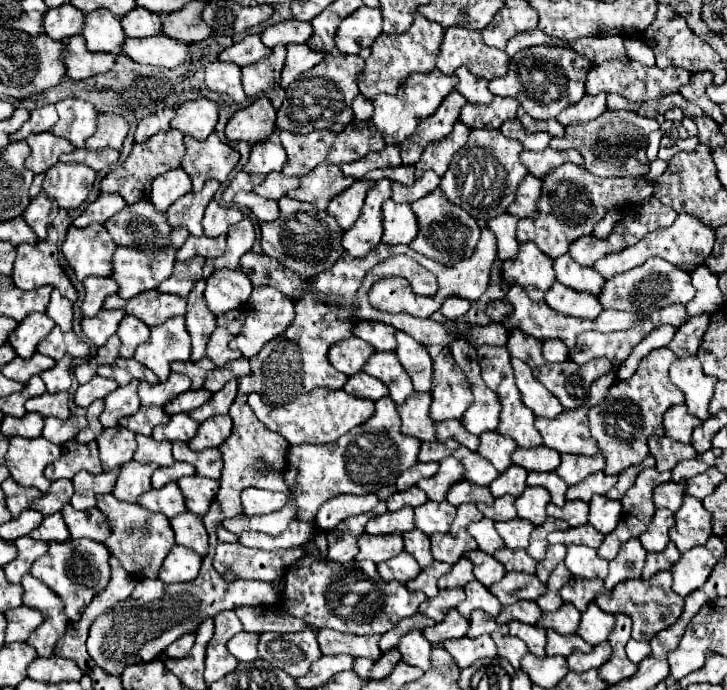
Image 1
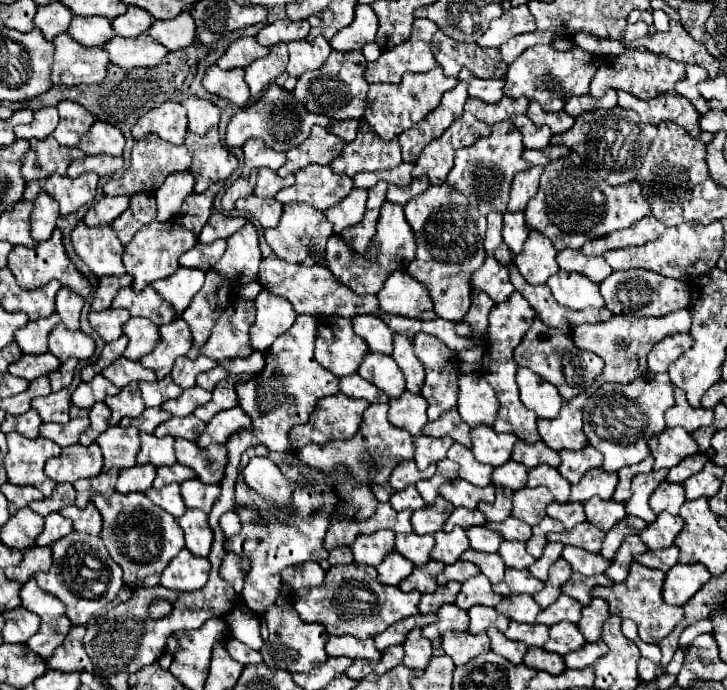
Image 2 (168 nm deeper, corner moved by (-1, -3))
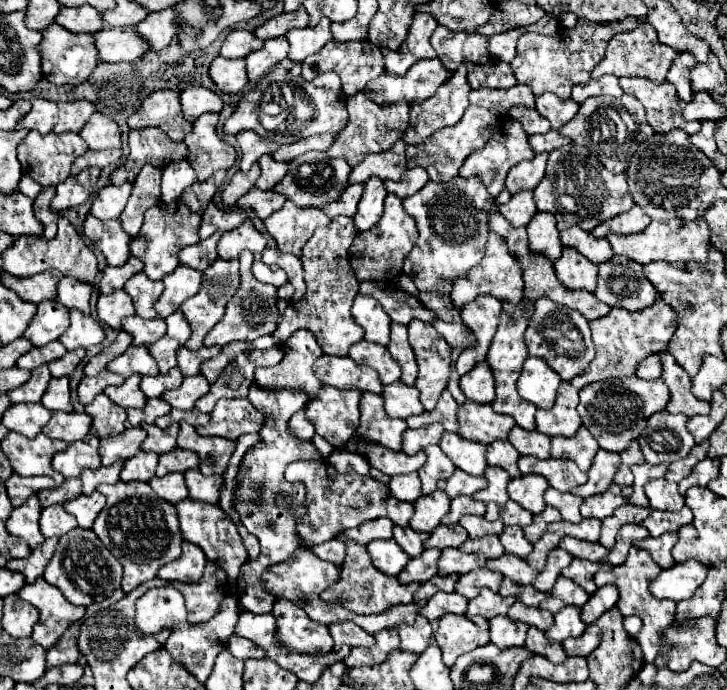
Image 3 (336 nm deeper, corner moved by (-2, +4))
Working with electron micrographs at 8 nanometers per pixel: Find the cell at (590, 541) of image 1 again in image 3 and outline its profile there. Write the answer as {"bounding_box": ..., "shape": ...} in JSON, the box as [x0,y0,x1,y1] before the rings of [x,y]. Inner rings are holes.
{"bounding_box":[548,518,600,542],"shape":[[[586,518],[578,524],[572,524],[572,522],[554,522],[554,524],[548,524],[548,530],[550,532],[556,532],[556,530],[562,530],[564,534],[568,536],[574,536],[578,540],[588,540],[588,542],[598,542],[598,536],[600,536],[600,520],[596,518]]]}

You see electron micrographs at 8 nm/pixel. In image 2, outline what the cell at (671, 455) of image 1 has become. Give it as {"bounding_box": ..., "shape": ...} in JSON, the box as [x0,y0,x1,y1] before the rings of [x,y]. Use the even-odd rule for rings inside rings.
{"bounding_box":[649,427,697,469],"shape":[[[673,427],[673,429],[663,429],[663,433],[655,435],[653,439],[649,439],[649,449],[651,455],[655,457],[655,465],[653,469],[671,469],[677,463],[681,463],[685,457],[695,455],[697,443],[695,439],[683,431],[683,427]]]}

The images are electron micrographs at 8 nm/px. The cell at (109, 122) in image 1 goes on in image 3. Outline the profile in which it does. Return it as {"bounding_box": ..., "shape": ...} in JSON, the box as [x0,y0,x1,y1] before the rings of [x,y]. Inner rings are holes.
{"bounding_box":[80,112,122,150],"shape":[[[100,112],[92,114],[92,120],[88,120],[88,124],[82,128],[80,136],[86,140],[88,148],[92,148],[92,150],[122,148],[118,124]]]}

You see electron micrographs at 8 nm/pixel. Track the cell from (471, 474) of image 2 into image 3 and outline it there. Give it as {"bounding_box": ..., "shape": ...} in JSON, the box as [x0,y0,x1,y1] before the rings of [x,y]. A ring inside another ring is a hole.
{"bounding_box":[440,432,488,476],"shape":[[[444,432],[440,448],[456,464],[456,468],[460,468],[472,476],[484,476],[484,472],[488,468],[484,444],[472,444],[470,440],[464,440],[456,432]]]}

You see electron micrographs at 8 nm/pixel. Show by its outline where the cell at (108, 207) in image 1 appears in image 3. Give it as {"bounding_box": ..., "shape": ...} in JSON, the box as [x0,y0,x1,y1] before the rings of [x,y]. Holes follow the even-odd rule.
{"bounding_box":[90,182,132,220],"shape":[[[126,182],[122,186],[112,186],[108,184],[106,188],[102,188],[94,202],[92,202],[92,210],[90,214],[100,218],[100,220],[110,220],[110,218],[118,218],[130,198],[132,192],[132,182]]]}

